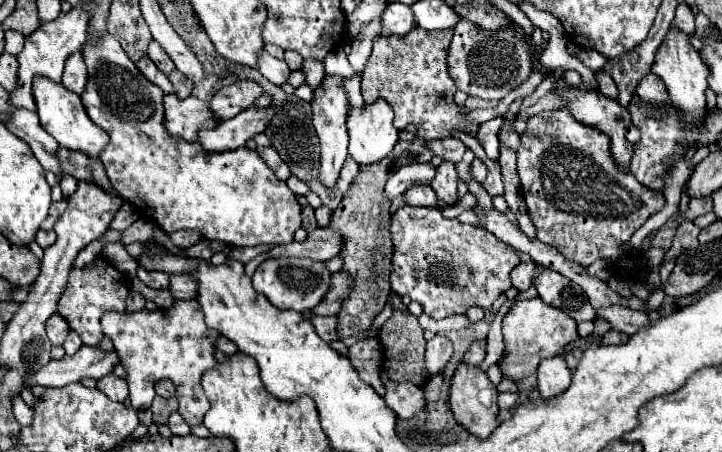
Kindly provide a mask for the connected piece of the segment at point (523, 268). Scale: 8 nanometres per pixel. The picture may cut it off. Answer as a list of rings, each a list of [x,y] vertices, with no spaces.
[[[520,263],[512,271],[512,285],[518,291],[526,291],[532,283],[532,273],[534,273],[534,263]]]

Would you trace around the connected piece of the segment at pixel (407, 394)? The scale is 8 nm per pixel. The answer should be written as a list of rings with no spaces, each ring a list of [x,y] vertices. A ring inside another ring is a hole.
[[[380,367],[380,379],[386,387],[384,401],[400,419],[412,419],[414,415],[418,415],[424,409],[426,399],[424,399],[424,393],[420,387],[416,387],[414,383],[392,381],[384,367]]]

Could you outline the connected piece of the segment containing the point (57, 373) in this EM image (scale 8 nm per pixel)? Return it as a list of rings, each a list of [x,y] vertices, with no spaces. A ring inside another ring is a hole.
[[[82,345],[78,349],[78,353],[66,355],[58,361],[48,361],[36,373],[30,373],[26,377],[26,387],[32,387],[32,385],[62,387],[68,383],[76,383],[84,377],[100,379],[100,377],[108,375],[116,363],[118,363],[118,357],[114,351],[104,353],[100,349]]]

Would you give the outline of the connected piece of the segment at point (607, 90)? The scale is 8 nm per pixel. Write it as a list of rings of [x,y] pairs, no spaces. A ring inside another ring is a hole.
[[[598,71],[595,73],[595,77],[598,81],[600,93],[608,95],[610,99],[618,99],[618,87],[616,87],[615,82],[612,77],[603,71]]]

